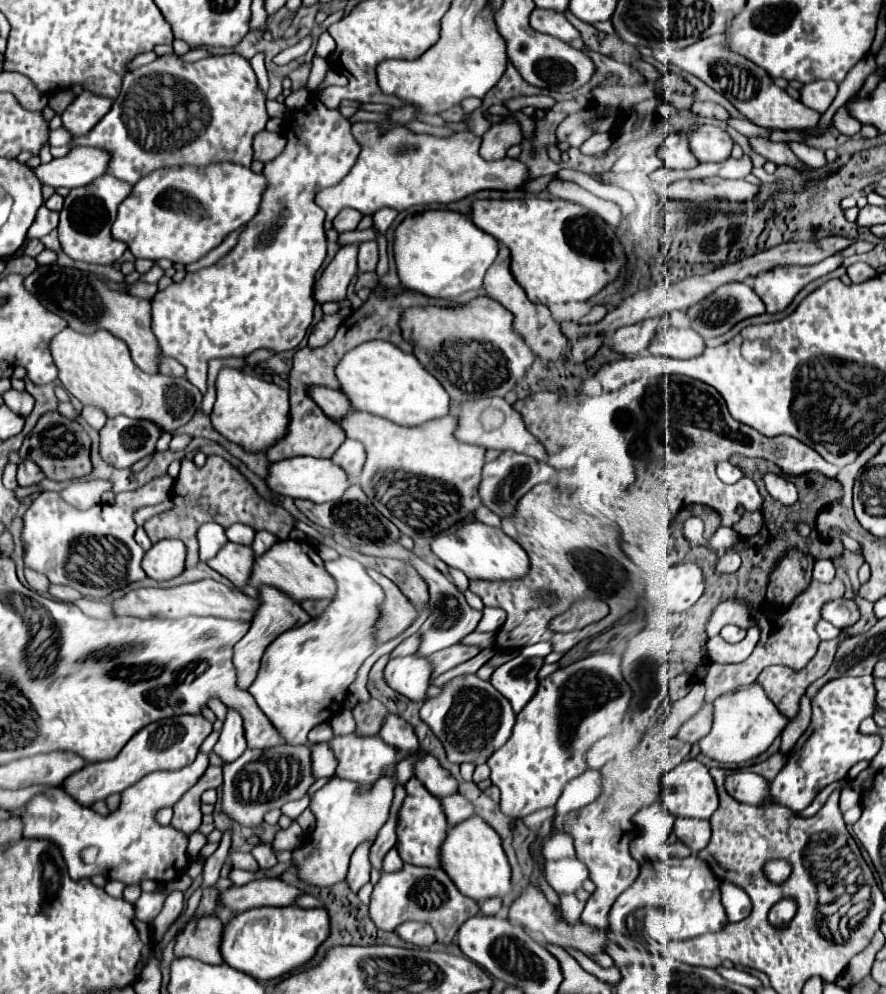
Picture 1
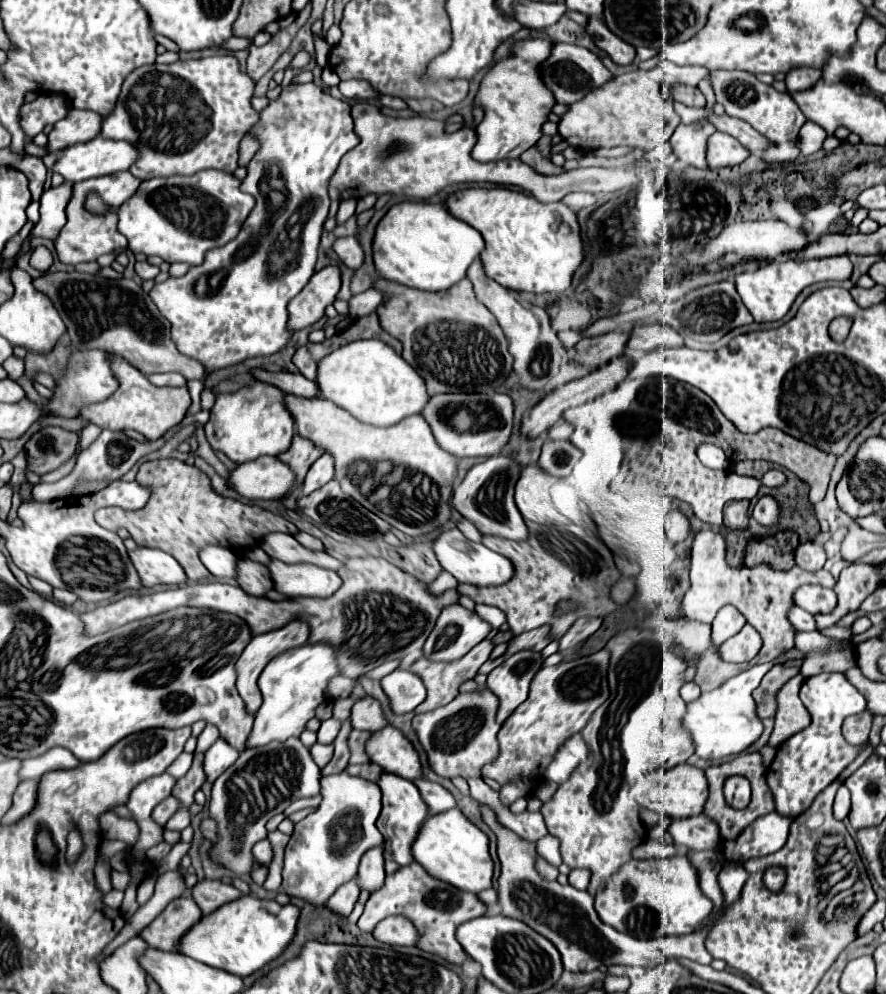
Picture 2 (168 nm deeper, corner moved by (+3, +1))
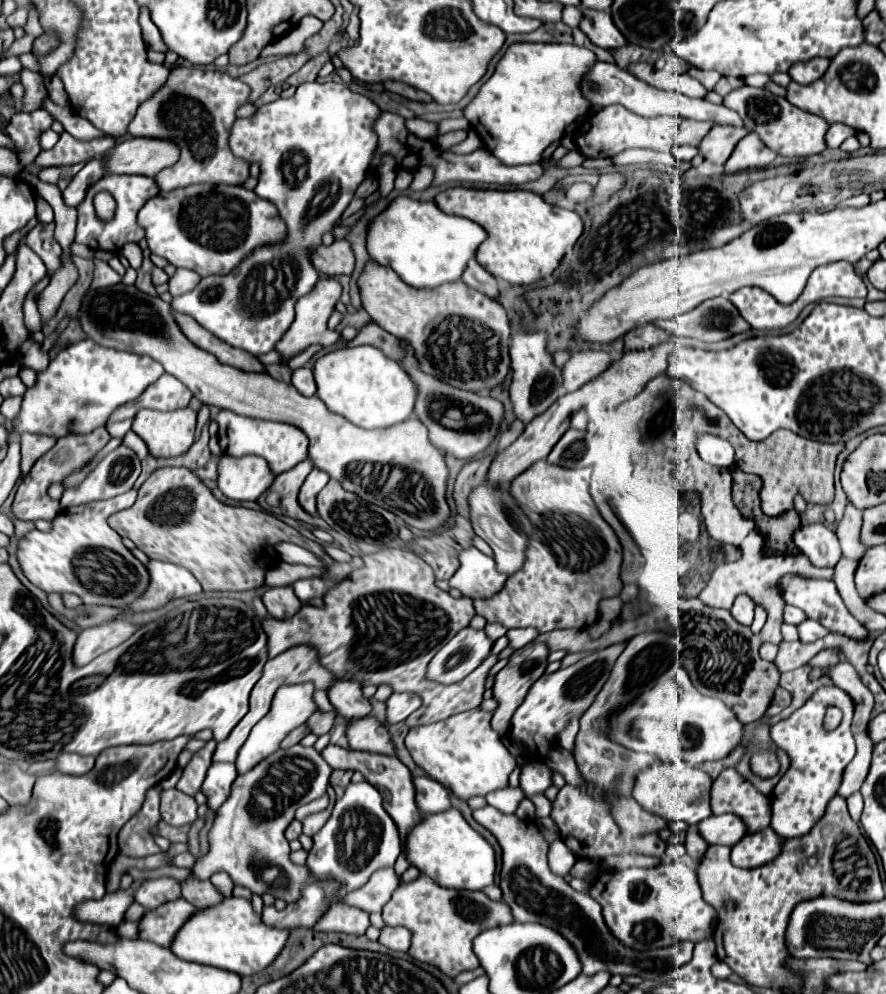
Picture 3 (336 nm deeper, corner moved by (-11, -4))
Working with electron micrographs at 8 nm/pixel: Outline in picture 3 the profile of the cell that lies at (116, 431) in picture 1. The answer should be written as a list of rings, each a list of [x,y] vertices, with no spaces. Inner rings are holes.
[[[121,445],[115,451],[111,451],[95,467],[95,471],[91,471],[91,475],[79,485],[79,489],[67,489],[63,493],[61,509],[121,495],[133,487],[139,473],[141,473],[139,457],[131,449]]]

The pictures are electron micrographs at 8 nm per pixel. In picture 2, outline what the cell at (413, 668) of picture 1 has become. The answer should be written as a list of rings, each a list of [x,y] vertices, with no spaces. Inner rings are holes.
[[[399,668],[381,678],[381,688],[389,696],[391,708],[395,714],[405,714],[415,710],[415,706],[419,706],[427,696],[427,690],[421,678],[417,674],[411,674]]]

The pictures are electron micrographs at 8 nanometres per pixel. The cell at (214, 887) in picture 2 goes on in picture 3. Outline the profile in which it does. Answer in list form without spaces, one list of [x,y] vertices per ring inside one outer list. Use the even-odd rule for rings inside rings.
[[[187,877],[181,881],[181,897],[195,905],[197,909],[211,907],[223,899],[223,895],[211,885],[211,881],[199,881],[197,877]]]

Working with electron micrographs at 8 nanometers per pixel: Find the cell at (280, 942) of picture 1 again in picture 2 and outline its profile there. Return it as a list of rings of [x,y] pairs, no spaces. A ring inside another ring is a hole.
[[[245,896],[201,918],[201,922],[193,926],[191,934],[181,938],[181,954],[245,978],[285,952],[285,948],[293,942],[297,934],[299,916],[301,912],[293,904],[281,906],[275,900]]]

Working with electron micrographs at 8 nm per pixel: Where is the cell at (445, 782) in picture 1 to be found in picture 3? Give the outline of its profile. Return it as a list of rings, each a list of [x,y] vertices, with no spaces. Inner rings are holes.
[[[373,715],[347,721],[345,735],[347,735],[351,749],[395,755],[395,747],[391,743],[387,727],[383,723],[379,723]]]

